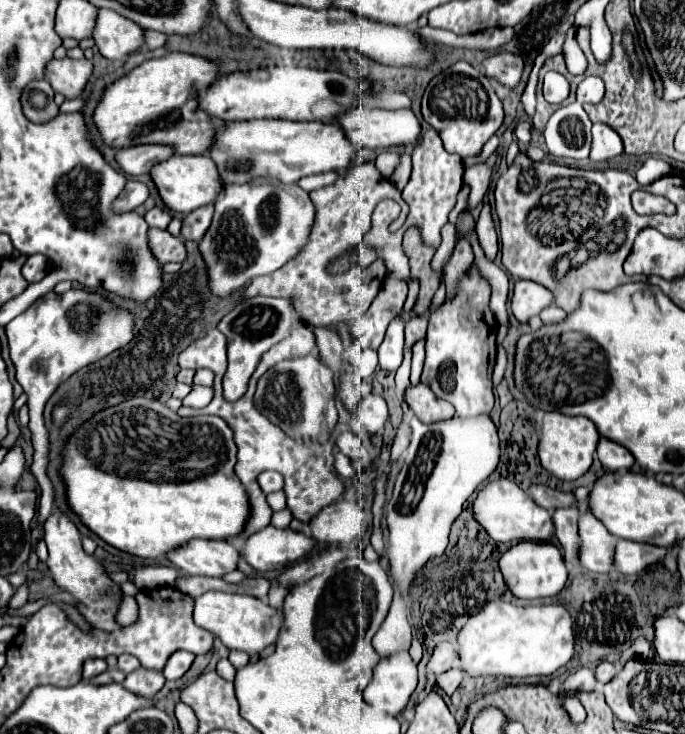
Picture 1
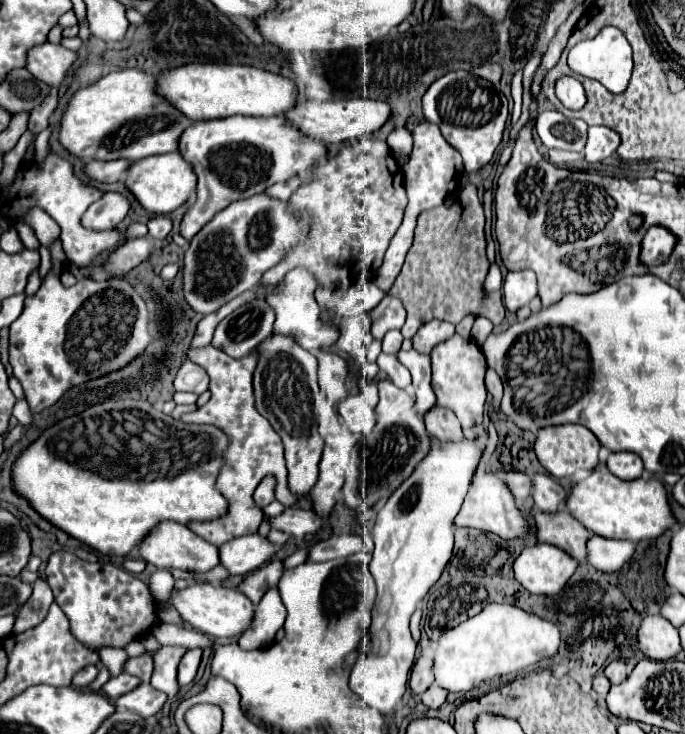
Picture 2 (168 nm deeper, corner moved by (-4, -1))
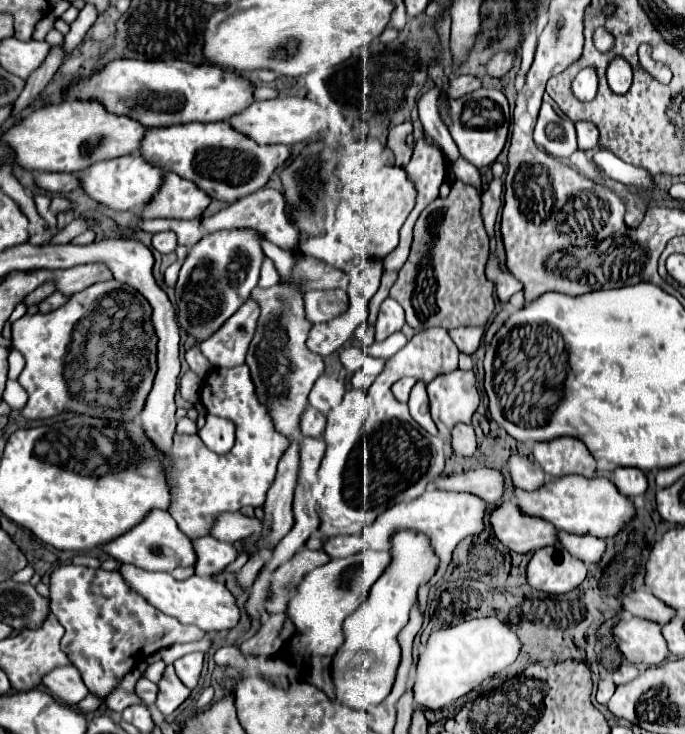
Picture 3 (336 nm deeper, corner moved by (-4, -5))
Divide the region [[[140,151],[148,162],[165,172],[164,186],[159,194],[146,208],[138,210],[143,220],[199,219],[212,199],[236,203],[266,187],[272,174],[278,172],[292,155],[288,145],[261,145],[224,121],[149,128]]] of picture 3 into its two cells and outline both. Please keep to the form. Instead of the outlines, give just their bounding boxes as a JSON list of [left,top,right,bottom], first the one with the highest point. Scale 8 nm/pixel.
[[140,121,292,204],[138,172,211,220]]

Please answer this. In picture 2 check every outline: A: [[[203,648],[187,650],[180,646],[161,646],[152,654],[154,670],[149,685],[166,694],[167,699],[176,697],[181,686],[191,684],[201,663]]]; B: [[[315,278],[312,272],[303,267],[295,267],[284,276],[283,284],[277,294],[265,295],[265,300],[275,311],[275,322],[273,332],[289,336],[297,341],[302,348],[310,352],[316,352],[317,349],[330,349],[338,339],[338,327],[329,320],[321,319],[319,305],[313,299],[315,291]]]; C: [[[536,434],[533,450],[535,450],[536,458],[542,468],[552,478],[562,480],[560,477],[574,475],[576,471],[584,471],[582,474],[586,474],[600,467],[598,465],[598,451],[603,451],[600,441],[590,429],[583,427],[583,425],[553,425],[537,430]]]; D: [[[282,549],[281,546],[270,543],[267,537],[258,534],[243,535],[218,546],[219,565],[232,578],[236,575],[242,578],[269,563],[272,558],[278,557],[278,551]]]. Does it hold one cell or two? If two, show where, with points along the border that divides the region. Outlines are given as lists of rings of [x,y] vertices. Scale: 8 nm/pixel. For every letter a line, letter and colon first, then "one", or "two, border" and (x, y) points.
A: two, border (187, 650), (177, 664), (176, 679), (180, 686)
B: one
C: one
D: one

